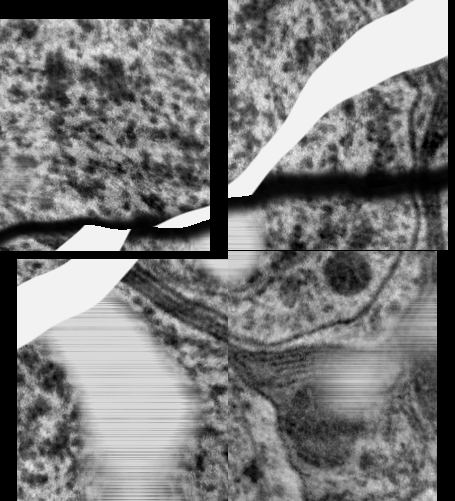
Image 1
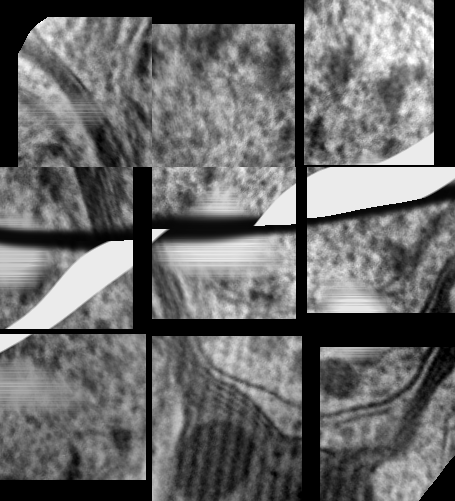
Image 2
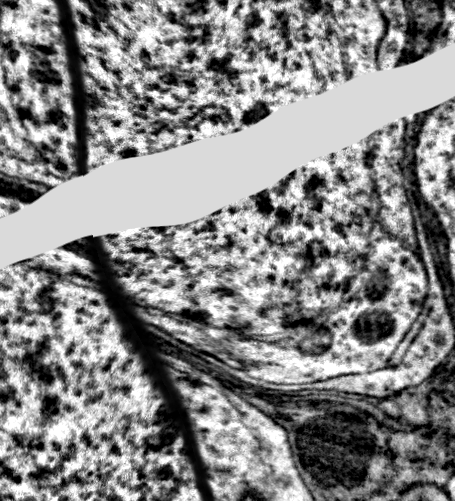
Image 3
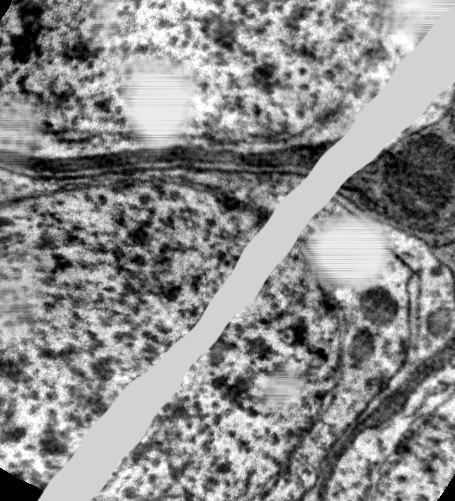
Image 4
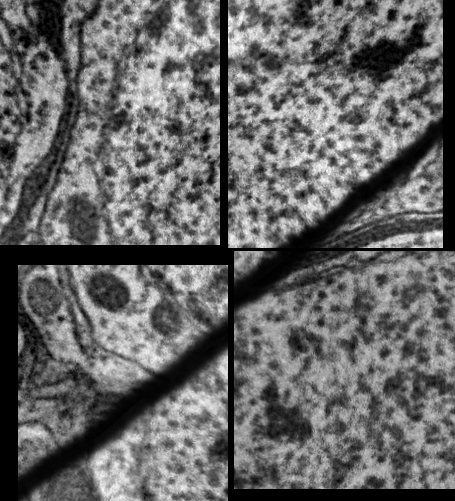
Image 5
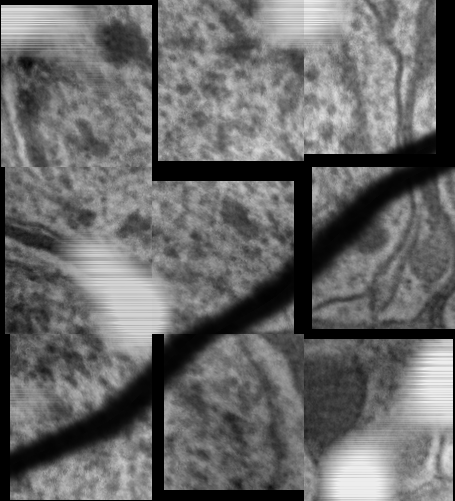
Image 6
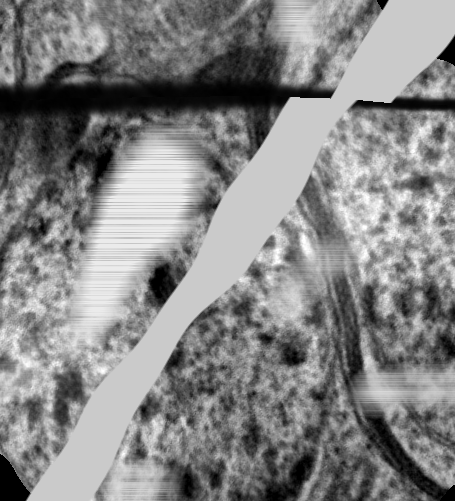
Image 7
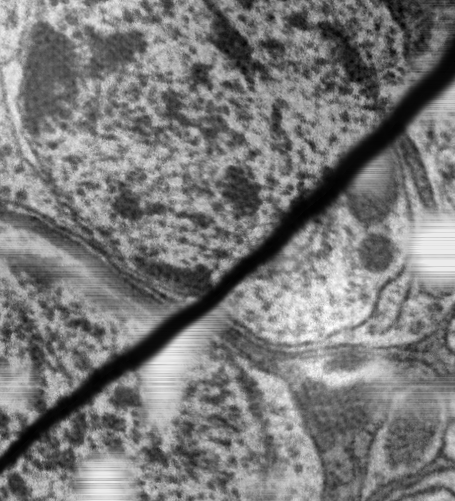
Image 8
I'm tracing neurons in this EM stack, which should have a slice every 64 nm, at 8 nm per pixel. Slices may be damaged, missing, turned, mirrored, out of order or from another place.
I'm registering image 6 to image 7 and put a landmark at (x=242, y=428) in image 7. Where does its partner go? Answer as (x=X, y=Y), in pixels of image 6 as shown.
(x=110, y=139)

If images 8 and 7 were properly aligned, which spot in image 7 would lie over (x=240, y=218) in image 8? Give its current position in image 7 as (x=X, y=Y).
(x=181, y=267)

